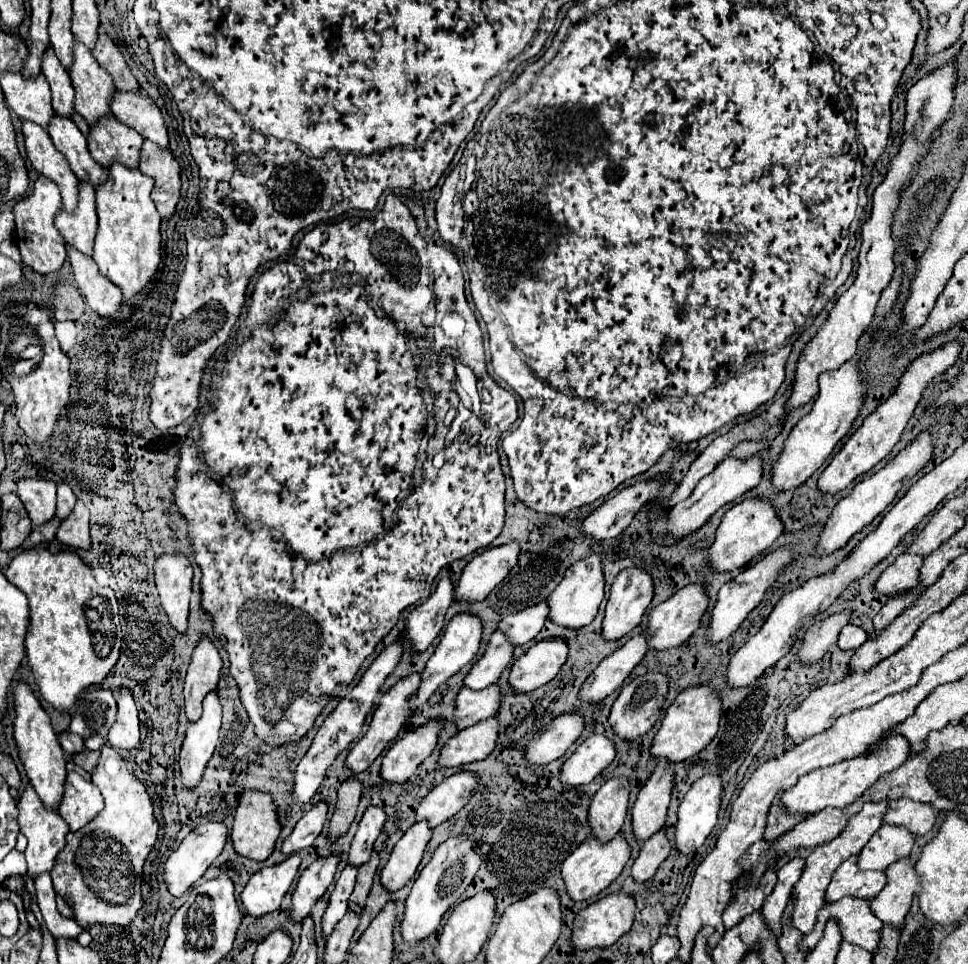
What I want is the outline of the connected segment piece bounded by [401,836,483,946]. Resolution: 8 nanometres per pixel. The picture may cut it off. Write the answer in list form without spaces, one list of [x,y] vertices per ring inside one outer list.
[[[469,836],[449,838],[435,850],[433,858],[421,870],[419,878],[415,880],[405,900],[405,912],[401,918],[401,936],[407,946],[415,946],[417,942],[425,940],[429,934],[437,930],[443,914],[461,898],[465,888],[471,884],[473,876],[479,870],[479,864],[483,864],[483,856],[479,854],[479,844],[475,844]]]

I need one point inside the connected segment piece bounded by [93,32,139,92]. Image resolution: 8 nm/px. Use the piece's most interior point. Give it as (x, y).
(106, 53)

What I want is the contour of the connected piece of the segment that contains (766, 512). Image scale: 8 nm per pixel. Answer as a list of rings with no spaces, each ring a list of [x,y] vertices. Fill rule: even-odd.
[[[745,498],[731,506],[715,532],[715,540],[709,548],[707,562],[715,572],[731,572],[735,568],[747,566],[755,556],[765,552],[781,536],[781,520],[777,520],[773,508],[763,508],[763,500]]]

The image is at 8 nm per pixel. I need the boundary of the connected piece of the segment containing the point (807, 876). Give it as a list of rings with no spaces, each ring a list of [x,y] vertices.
[[[867,802],[863,804],[863,810],[857,814],[857,816],[851,816],[845,830],[833,838],[831,842],[823,844],[823,846],[817,846],[807,858],[805,858],[805,866],[803,866],[803,874],[799,878],[799,882],[793,886],[793,914],[791,914],[791,924],[801,930],[803,934],[805,932],[811,932],[813,930],[813,924],[817,920],[817,912],[821,910],[821,906],[825,904],[825,888],[829,884],[829,878],[831,874],[851,856],[857,856],[861,852],[861,848],[869,842],[869,838],[881,828],[881,822],[883,822],[883,814],[885,814],[885,808],[887,808],[887,802]]]

